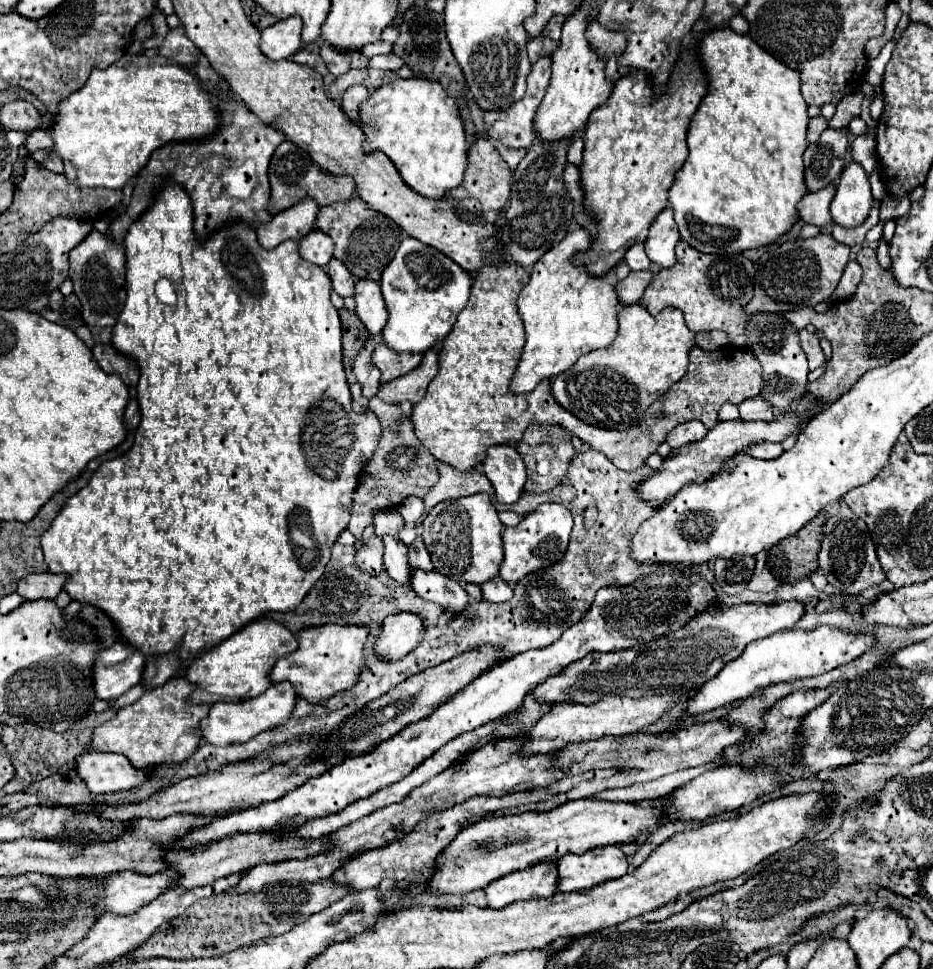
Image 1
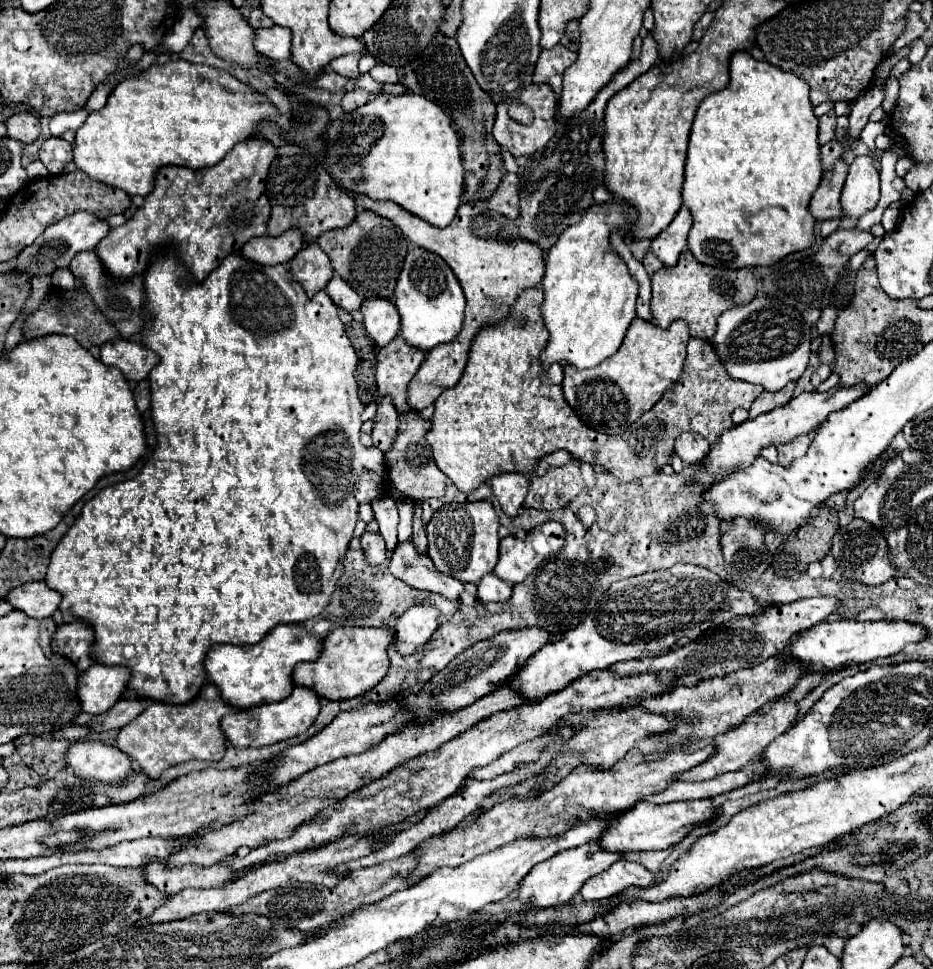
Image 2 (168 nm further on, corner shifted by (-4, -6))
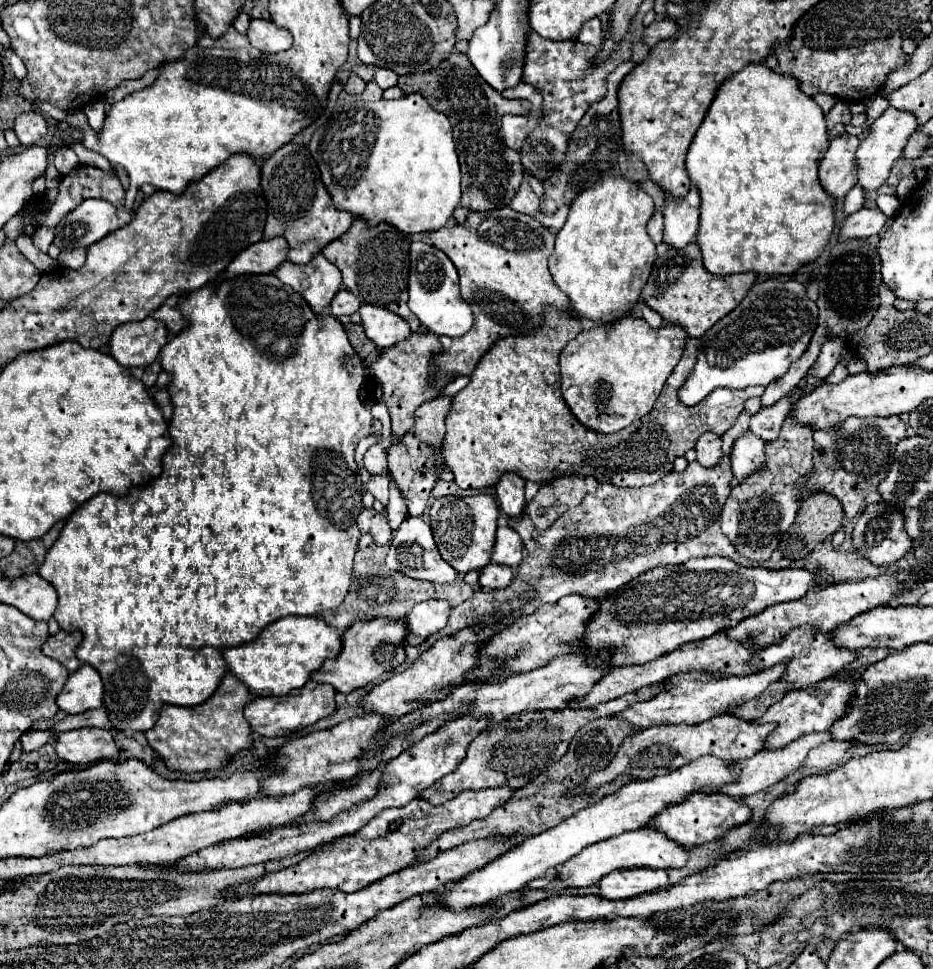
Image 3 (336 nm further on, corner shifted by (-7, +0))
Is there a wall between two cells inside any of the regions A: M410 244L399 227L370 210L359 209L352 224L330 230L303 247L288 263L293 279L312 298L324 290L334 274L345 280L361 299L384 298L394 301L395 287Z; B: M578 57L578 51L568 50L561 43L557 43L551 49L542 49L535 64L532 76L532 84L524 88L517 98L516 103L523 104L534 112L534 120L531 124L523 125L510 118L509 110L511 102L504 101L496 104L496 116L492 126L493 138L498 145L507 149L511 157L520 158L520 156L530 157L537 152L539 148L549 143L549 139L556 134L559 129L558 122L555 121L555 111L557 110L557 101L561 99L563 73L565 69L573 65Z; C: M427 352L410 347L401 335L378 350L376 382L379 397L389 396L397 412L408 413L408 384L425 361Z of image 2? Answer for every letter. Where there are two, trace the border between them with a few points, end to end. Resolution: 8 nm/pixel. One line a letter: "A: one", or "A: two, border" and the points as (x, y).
A: two, border (316, 240), (316, 244), (328, 257), (331, 269), (335, 273)
B: two, border (532, 83), (546, 83), (552, 90), (556, 101)
C: one

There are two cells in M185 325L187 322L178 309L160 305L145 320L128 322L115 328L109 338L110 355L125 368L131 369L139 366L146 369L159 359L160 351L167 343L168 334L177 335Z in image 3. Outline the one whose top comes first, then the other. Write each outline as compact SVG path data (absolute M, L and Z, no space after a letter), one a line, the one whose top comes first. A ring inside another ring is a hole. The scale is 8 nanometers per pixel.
M160 305L150 313L150 316L154 320L164 322L169 334L177 335L179 330L182 330L183 326L187 325L185 318L181 316L178 309L172 308L172 306Z
M147 316L145 320L128 322L115 328L110 335L108 344L110 355L125 368L131 369L134 366L139 366L146 369L147 366L159 359L160 351L167 343L168 334L164 322L154 320L151 316Z

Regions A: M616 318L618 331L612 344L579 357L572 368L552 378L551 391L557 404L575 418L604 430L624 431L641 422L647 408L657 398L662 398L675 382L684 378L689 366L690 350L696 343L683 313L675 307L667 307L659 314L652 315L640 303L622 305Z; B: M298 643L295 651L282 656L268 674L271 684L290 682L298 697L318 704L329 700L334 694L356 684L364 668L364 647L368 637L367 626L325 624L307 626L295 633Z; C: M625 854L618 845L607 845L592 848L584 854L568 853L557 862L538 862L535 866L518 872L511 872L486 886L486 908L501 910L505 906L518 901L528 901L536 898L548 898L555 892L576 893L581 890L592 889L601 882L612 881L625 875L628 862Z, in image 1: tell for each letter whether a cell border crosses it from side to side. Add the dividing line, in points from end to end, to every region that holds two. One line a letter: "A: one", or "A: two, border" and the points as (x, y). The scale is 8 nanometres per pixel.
A: one
B: one
C: two, border (556, 862), (558, 875), (556, 878), (556, 889), (558, 891)

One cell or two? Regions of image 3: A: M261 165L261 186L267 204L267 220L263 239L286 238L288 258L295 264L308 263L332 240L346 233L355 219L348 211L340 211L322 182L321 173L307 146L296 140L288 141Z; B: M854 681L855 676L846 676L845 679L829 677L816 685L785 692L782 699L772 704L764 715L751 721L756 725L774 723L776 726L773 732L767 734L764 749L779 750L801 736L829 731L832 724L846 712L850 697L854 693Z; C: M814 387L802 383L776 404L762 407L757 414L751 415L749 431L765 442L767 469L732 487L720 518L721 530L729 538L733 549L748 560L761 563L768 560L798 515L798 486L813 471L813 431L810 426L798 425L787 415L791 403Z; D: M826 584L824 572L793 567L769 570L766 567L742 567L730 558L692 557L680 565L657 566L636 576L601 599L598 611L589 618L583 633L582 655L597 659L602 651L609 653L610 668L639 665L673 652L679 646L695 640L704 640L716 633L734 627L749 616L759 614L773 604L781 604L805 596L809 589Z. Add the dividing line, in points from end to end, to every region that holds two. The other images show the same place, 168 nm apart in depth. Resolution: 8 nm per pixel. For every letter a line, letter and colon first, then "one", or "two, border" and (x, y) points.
A: one
B: one
C: two, border (787, 417), (781, 424), (778, 435), (772, 441), (765, 443)
D: one

